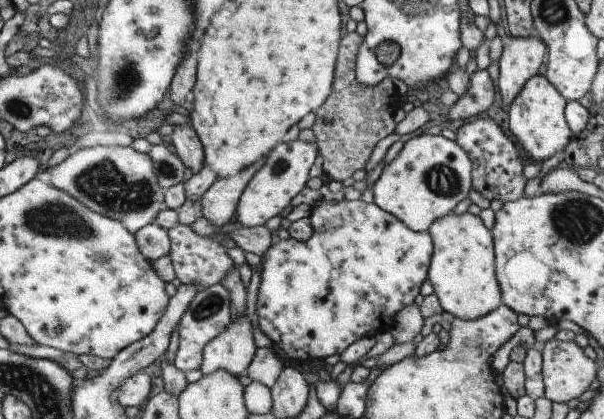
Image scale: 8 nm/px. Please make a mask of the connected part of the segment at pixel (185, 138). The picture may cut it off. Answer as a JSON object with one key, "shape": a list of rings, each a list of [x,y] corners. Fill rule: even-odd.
{"shape":[[[179,124],[174,126],[170,134],[176,154],[184,162],[188,175],[198,174],[204,167],[204,152],[198,134],[190,124]]]}

